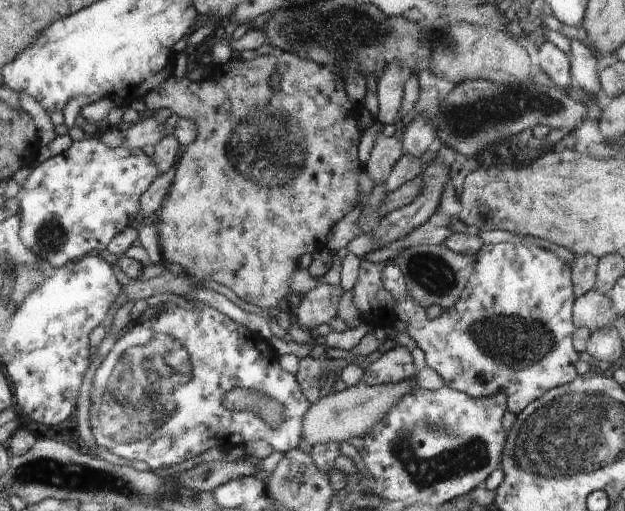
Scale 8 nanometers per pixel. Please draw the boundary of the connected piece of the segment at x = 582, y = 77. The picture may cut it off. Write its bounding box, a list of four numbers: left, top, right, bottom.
[568,39,603,98]

